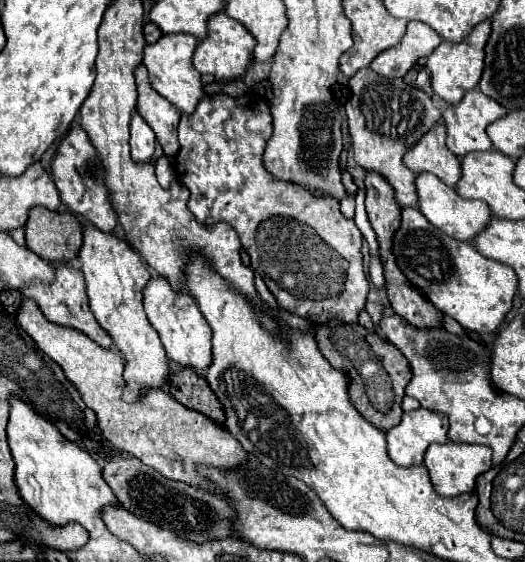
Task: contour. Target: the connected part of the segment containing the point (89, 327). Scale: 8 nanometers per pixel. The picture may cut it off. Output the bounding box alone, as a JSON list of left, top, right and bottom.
[24,266,112,348]

